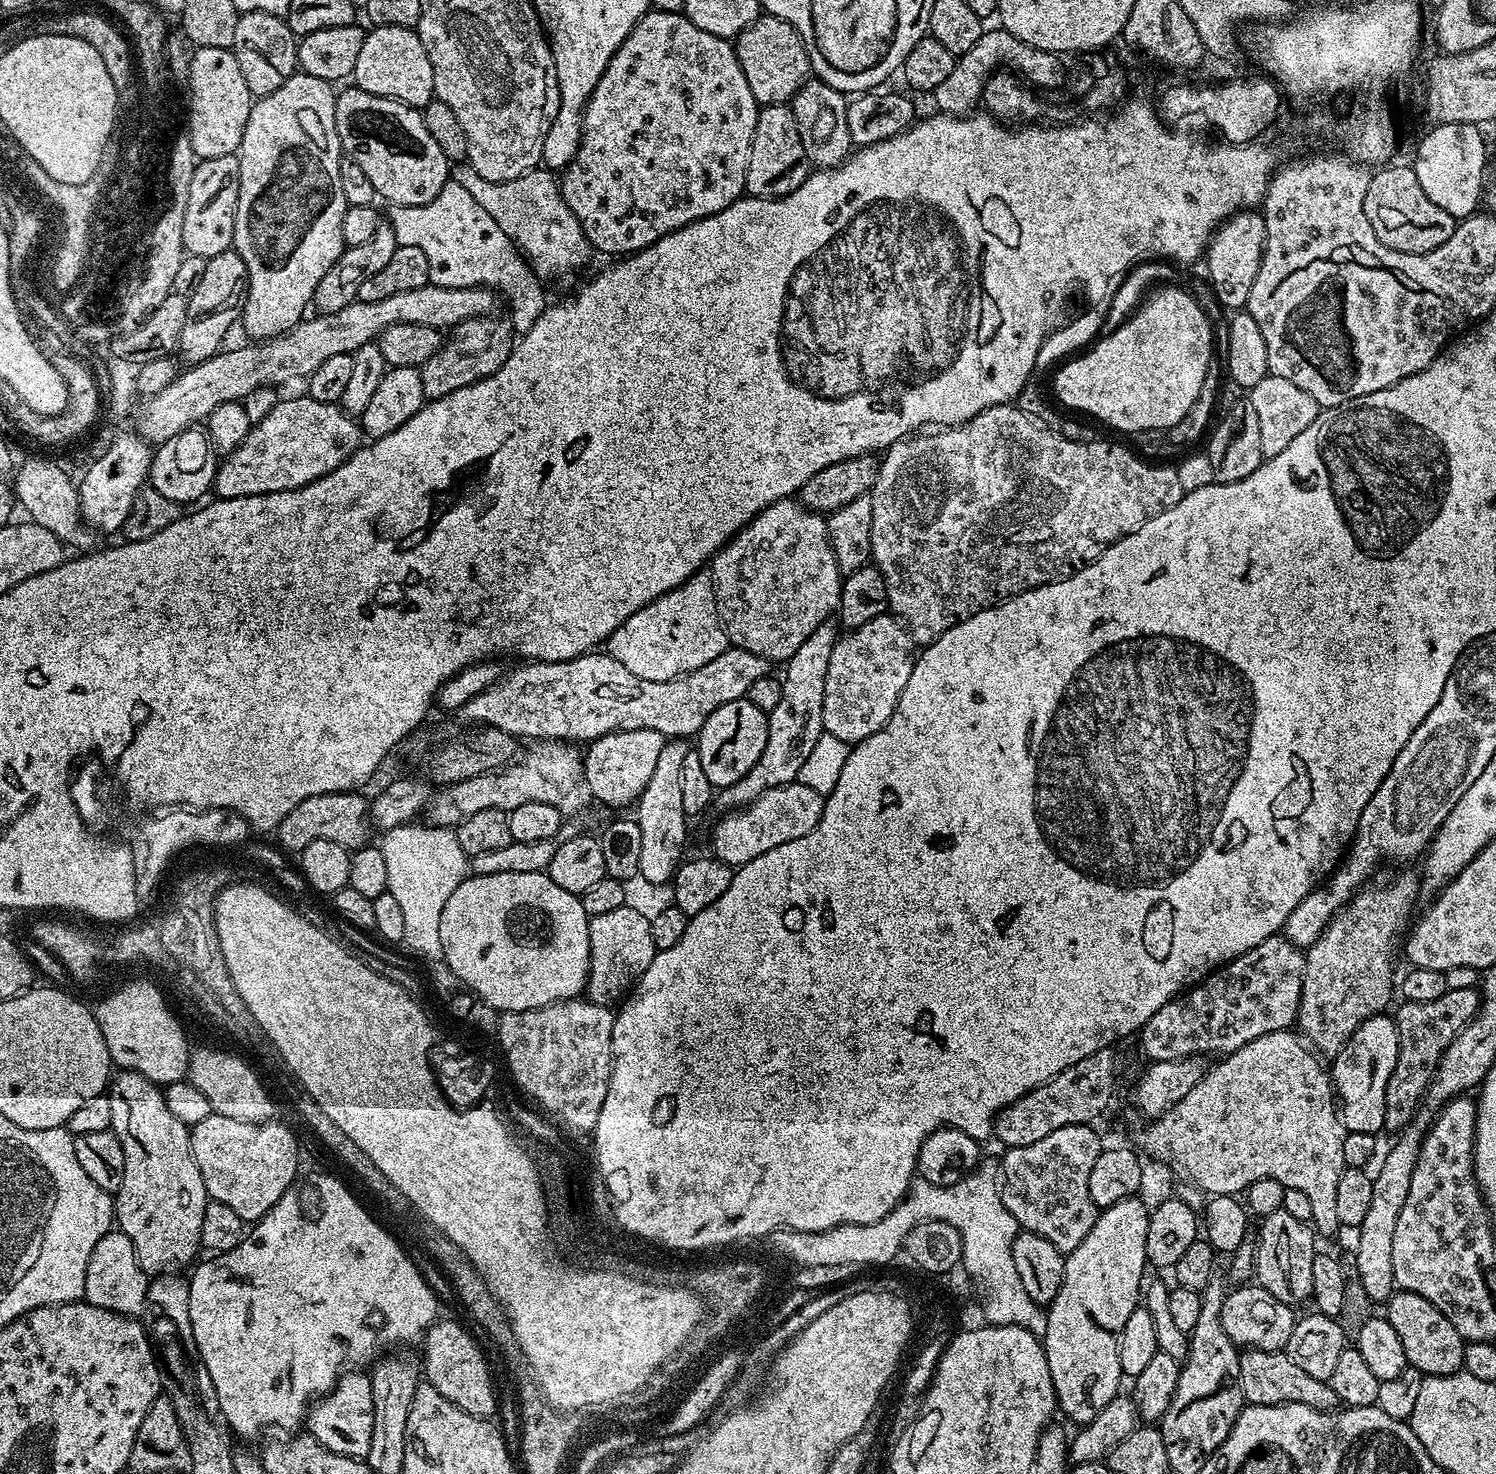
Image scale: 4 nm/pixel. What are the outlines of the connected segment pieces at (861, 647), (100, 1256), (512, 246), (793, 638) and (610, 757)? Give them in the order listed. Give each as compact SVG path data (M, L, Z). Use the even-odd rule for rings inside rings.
M892 614L874 617L865 625L841 635L830 654L830 666L826 670L826 694L822 702L824 731L834 734L834 738L842 738L851 746L860 740L870 738L870 734L886 726L890 714L894 714L894 706L898 706L898 698L912 673L914 663L912 647L914 641L911 631Z
M119 1230L109 1232L94 1246L90 1262L86 1262L86 1282L83 1299L89 1304L105 1308L111 1312L120 1312L123 1316L139 1317L140 1311L146 1308L149 1281L140 1269L140 1263L134 1250L134 1242L126 1238Z
M449 180L442 186L442 190L434 198L428 200L422 206L402 207L393 205L386 218L390 224L398 246L417 246L426 256L428 268L428 281L440 288L460 289L489 286L503 292L512 300L512 310L508 313L508 320L513 331L517 335L523 335L526 330L537 321L546 307L544 294L536 277L525 258L517 250L516 244L503 233L498 222L490 217L490 214L474 201L467 193L466 188L455 180Z
M796 498L773 500L770 506L763 508L720 547L710 561L710 571L724 633L735 647L745 648L759 656L791 656L839 606L842 573L832 543L828 540L827 519Z
M622 730L591 741L587 745L588 752L586 748L582 756L583 787L588 787L589 794L600 804L609 804L612 808L635 805L654 774L654 765L658 763L658 754L662 754L665 739L658 730Z

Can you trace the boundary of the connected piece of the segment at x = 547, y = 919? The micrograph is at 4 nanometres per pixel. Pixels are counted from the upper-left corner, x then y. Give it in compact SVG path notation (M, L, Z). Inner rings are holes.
M547 871L534 873L496 873L485 876L469 875L450 894L446 906L442 906L442 923L438 926L442 937L442 959L448 964L450 970L457 976L459 983L470 991L477 992L485 1005L496 1009L500 1014L506 1012L525 1012L553 1004L559 1000L570 1000L579 997L585 991L588 983L588 959L590 958L590 930L588 929L589 916L582 910L579 895L570 890L562 890L548 877Z

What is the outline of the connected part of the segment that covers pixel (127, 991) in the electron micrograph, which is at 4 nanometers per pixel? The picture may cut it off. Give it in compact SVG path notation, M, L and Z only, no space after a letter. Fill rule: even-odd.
M132 980L129 984L114 989L109 996L101 998L100 1005L95 1005L94 1015L102 1030L106 1050L117 1069L137 1072L161 1086L173 1084L187 1077L190 1047L188 1048L188 1040L184 1037L184 1028L176 1021L175 1014L168 1009L168 1004L164 1001L164 992L154 981Z

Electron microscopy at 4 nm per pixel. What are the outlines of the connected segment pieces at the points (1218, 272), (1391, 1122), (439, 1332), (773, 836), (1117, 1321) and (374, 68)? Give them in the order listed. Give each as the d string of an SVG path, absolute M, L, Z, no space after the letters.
M1259 211L1237 212L1217 228L1208 241L1206 261L1208 260L1208 280L1216 300L1227 310L1240 310L1250 298L1250 286L1258 278L1258 270L1264 253L1264 217Z
M1475 987L1468 989L1450 989L1442 998L1434 998L1434 1002L1404 1002L1394 1012L1396 1029L1400 1035L1398 1062L1394 1066L1394 1074L1390 1074L1390 1082L1386 1082L1386 1118L1383 1131L1399 1134L1407 1124L1411 1124L1424 1099L1424 1092L1436 1073L1438 1062L1450 1046L1450 1042L1464 1029L1464 1025L1476 1016L1480 1008L1480 993Z
M440 1318L424 1333L423 1344L422 1372L427 1383L432 1384L434 1390L442 1394L442 1398L450 1398L454 1406L466 1410L466 1414L495 1417L496 1388L492 1385L492 1372L488 1369L488 1360L480 1353L475 1338L458 1321Z
M799 782L783 784L766 790L752 804L745 804L743 808L724 814L712 832L713 849L711 848L711 851L717 860L729 866L739 866L750 862L754 858L758 858L758 854L766 854L766 850L774 850L774 846L782 846L782 842L794 842L794 838L802 838L802 834L810 834L822 818L824 802L825 797L821 793Z
M1140 1198L1123 1200L1103 1209L1097 1215L1090 1234L1082 1238L1073 1252L1067 1253L1062 1286L1052 1303L1047 1305L1048 1325L1042 1335L1044 1353L1050 1366L1050 1378L1054 1382L1059 1411L1065 1412L1073 1420L1073 1425L1089 1424L1095 1416L1102 1414L1102 1410L1106 1410L1106 1406L1110 1406L1112 1399L1121 1391L1120 1380L1124 1371L1118 1358L1120 1338L1117 1334L1122 1326L1126 1326L1130 1314L1134 1314L1142 1300L1149 1211L1149 1205L1144 1205Z
M402 26L373 27L365 35L362 51L358 53L358 62L354 62L351 79L355 87L382 98L397 100L409 104L411 108L422 110L435 97L434 70L422 46L422 38L415 28Z

